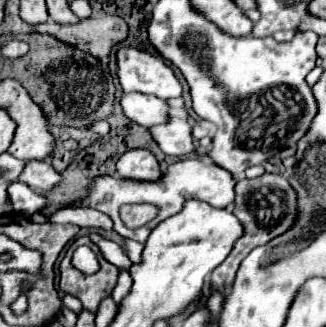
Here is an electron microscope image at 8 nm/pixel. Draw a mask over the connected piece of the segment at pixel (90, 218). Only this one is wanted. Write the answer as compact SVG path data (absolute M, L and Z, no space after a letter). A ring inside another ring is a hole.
M91 207L63 208L46 217L51 223L70 223L79 227L101 227L101 229L107 229L107 231L113 229L111 217L97 211L97 209L91 209Z

